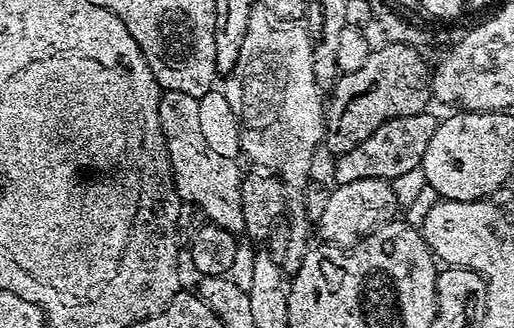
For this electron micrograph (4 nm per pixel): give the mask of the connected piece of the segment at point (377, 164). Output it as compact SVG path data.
M422 111L392 117L384 121L375 132L363 139L353 149L340 154L337 161L337 185L351 183L355 179L369 179L371 177L384 177L392 179L406 174L413 167L421 166L423 155L427 151L427 143L431 143L431 135L437 130L438 114Z

